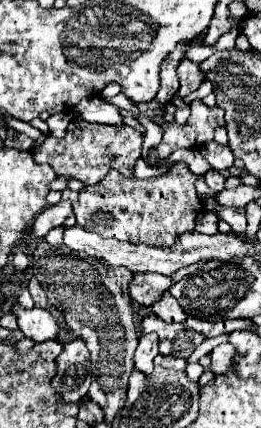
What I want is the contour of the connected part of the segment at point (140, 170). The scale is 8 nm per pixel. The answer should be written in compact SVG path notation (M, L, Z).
M141 156L141 158L137 160L137 163L135 165L134 176L139 179L147 179L154 176L160 176L161 174L169 170L169 166L171 166L171 164L163 164L159 167L151 167Z

